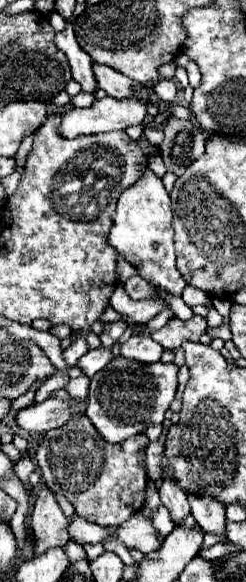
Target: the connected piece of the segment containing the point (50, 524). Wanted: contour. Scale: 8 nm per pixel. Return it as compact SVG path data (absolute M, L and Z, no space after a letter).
M43 487L35 499L31 515L31 533L35 541L33 555L45 553L51 547L65 547L69 543L65 515L47 487Z

